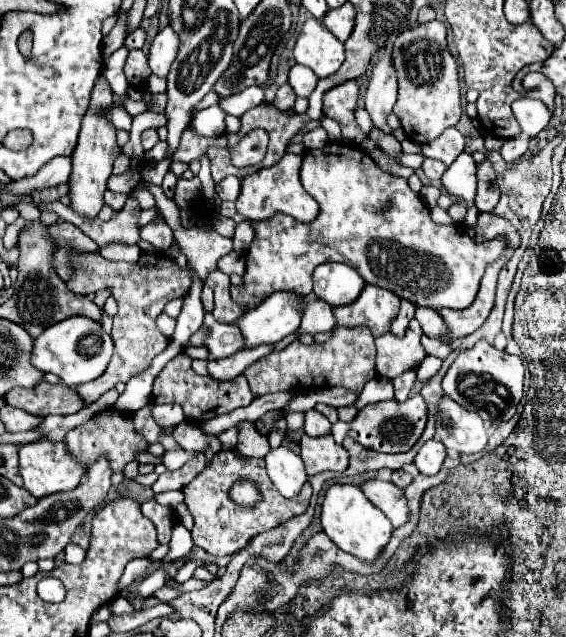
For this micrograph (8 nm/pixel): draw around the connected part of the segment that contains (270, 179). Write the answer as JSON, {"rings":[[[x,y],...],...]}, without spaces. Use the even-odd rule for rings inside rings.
{"rings":[[[286,153],[276,165],[256,171],[254,175],[248,175],[246,179],[242,179],[242,193],[236,199],[238,213],[248,221],[266,221],[276,213],[286,213],[302,223],[314,221],[318,217],[320,207],[316,199],[310,197],[300,183],[300,165],[302,165],[300,155]]]}

